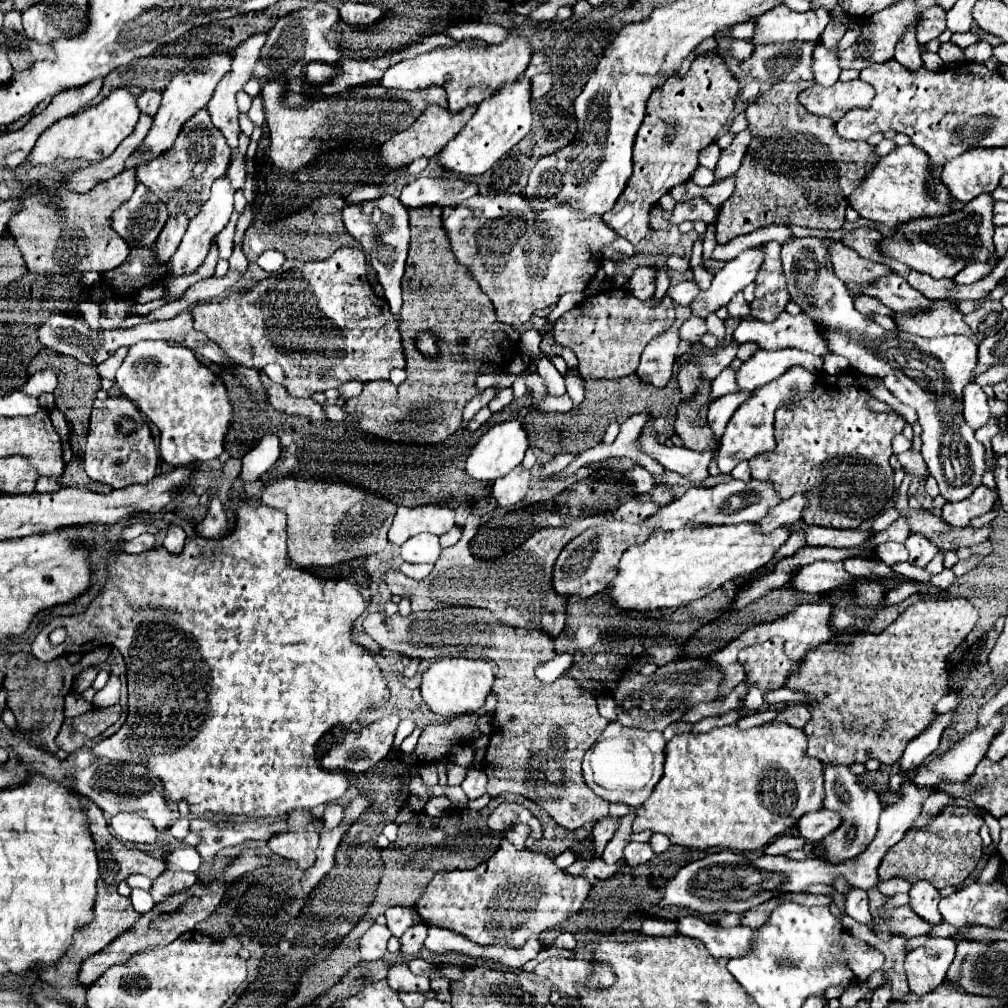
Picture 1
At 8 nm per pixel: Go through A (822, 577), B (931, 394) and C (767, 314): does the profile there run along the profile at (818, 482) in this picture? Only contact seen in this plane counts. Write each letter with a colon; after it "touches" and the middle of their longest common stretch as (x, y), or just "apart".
A: apart
B: touches (861, 372)
C: apart

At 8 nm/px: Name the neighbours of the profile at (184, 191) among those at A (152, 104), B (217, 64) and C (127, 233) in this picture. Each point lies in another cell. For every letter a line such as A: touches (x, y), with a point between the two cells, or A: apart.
A: apart
B: touches (175, 139)
C: touches (154, 196)

